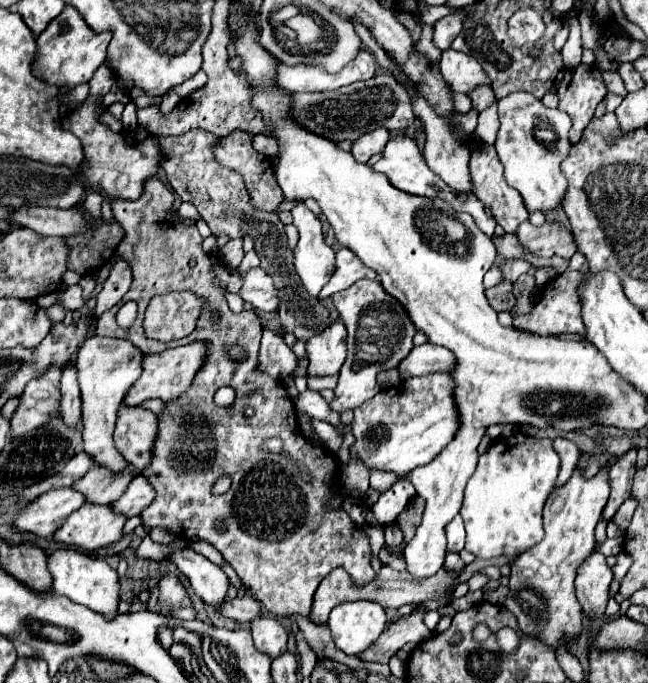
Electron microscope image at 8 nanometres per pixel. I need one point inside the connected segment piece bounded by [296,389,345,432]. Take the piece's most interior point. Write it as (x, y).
(310, 401)

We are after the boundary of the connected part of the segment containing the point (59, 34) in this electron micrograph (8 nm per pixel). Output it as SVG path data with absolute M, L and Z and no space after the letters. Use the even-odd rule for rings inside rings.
M66 5L64 11L44 29L44 33L38 37L38 59L34 63L34 73L52 85L70 85L76 87L80 83L86 83L94 71L106 61L106 47L110 43L112 35L110 31L94 33L82 15Z

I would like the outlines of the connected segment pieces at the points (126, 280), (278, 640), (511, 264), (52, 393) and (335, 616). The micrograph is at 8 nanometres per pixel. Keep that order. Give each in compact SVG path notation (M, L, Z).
M116 259L114 267L110 271L110 277L104 281L102 291L96 297L96 315L100 317L102 313L106 313L114 305L118 305L122 301L122 297L126 295L126 291L130 289L130 283L132 283L132 271L130 271L128 263L122 259Z
M260 615L258 619L250 621L252 627L252 637L254 637L254 645L264 651L266 655L270 655L272 659L282 655L286 651L288 645L288 633L286 629L280 625L280 621L276 617L270 615Z
M524 259L504 260L499 266L504 280L511 283L514 283L521 274L528 272L531 267L532 265Z
M50 367L38 379L32 379L24 395L20 397L20 405L10 421L12 435L24 435L46 425L60 407L60 369Z
M354 601L332 609L328 627L338 649L358 655L368 649L386 627L386 613L378 603Z

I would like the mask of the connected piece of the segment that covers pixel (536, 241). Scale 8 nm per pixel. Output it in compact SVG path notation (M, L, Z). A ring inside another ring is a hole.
M524 221L518 227L516 235L528 251L532 251L534 255L540 255L540 257L560 255L564 259L570 259L578 249L574 243L574 233L559 222L546 222L544 225L536 227L530 221Z

